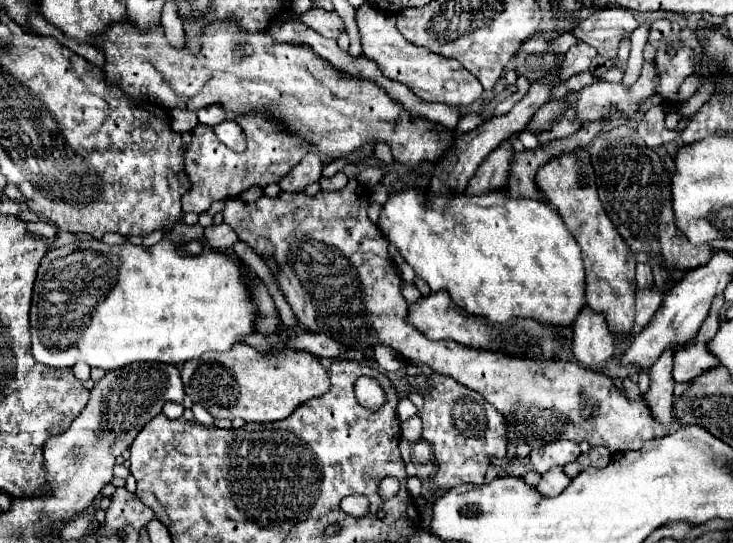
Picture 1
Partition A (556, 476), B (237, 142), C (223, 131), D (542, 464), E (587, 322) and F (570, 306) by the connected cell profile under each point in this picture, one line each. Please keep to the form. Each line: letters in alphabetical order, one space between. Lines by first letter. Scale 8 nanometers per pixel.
A
B C
D
E
F

